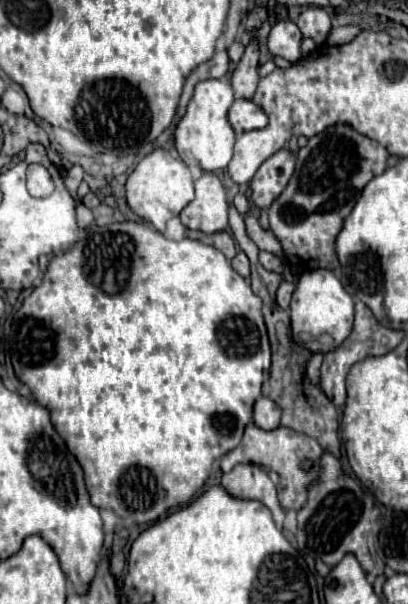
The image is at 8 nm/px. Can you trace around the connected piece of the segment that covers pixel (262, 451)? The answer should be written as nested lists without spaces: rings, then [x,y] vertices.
[[[249,423],[245,427],[245,433],[243,433],[243,439],[241,439],[239,447],[235,447],[233,451],[229,451],[221,457],[221,469],[223,469],[223,473],[229,473],[235,463],[255,463],[255,465],[265,467],[269,471],[275,487],[277,487],[279,501],[281,501],[283,509],[285,511],[289,511],[289,509],[297,511],[307,501],[307,485],[317,477],[317,467],[311,469],[311,471],[303,471],[299,467],[299,463],[303,459],[319,461],[321,453],[323,453],[321,445],[315,439],[307,437],[305,433],[297,433],[297,431],[287,429],[287,427],[277,427],[273,431],[263,431],[255,423]]]

